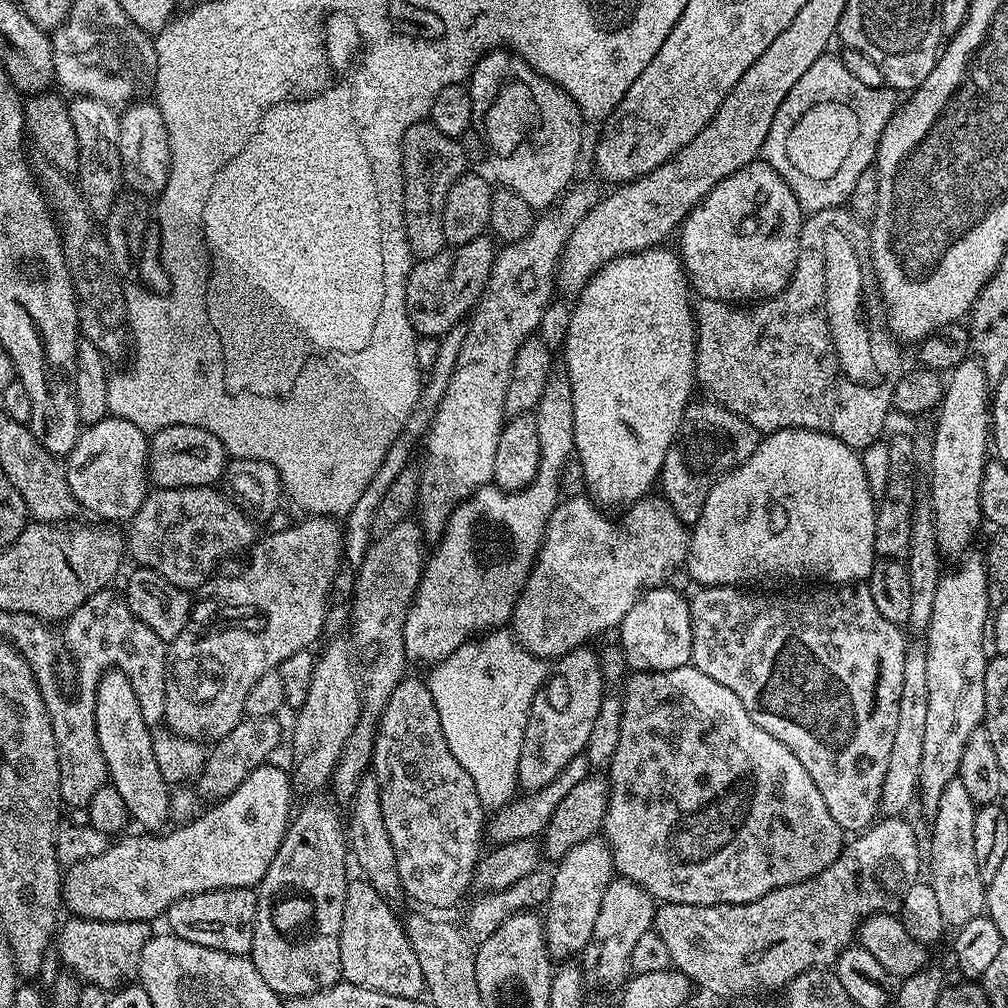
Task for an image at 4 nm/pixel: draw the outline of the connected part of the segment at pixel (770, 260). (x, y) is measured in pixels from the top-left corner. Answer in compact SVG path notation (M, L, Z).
M757 158L742 166L742 170L730 174L730 178L722 178L722 182L718 182L718 186L714 186L698 206L694 206L678 229L678 255L688 273L691 291L697 297L723 300L733 306L771 300L792 281L798 262L801 223L802 209L790 186L786 186L778 170L771 168L763 159Z

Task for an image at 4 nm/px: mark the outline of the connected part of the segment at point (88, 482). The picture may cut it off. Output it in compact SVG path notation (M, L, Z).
M111 414L81 431L76 445L66 457L66 471L70 490L85 513L93 512L96 515L93 517L104 522L128 522L134 514L138 514L150 491L149 439L149 433L134 426L134 422L126 422L126 418Z

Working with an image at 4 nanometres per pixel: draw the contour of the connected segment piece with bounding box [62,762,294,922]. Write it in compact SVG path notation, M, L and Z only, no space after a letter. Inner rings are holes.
M269 762L256 768L234 794L213 803L209 812L201 811L195 818L181 823L180 828L163 834L125 835L109 843L98 858L71 865L62 876L62 904L73 917L81 920L146 920L155 922L167 913L168 907L187 896L213 892L219 888L255 889L266 874L278 846L294 815L294 785L287 771Z

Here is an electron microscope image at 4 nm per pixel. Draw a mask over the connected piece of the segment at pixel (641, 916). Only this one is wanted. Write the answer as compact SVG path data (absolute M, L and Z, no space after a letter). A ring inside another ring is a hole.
M613 878L606 886L598 919L594 922L594 934L582 953L584 979L596 988L616 988L629 979L632 955L638 938L653 927L656 918L657 901L642 886L623 878Z

